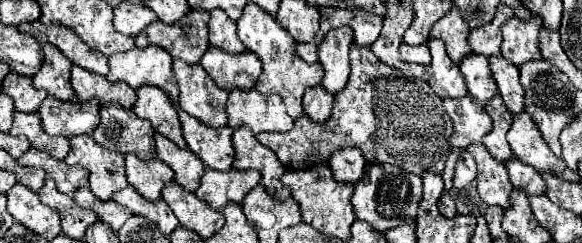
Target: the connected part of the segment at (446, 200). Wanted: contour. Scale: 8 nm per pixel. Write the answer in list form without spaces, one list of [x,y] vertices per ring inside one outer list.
[[[442,193],[442,197],[438,199],[438,211],[440,211],[444,217],[448,217],[448,219],[456,217],[456,203],[454,203],[454,199],[450,197],[450,193]]]

